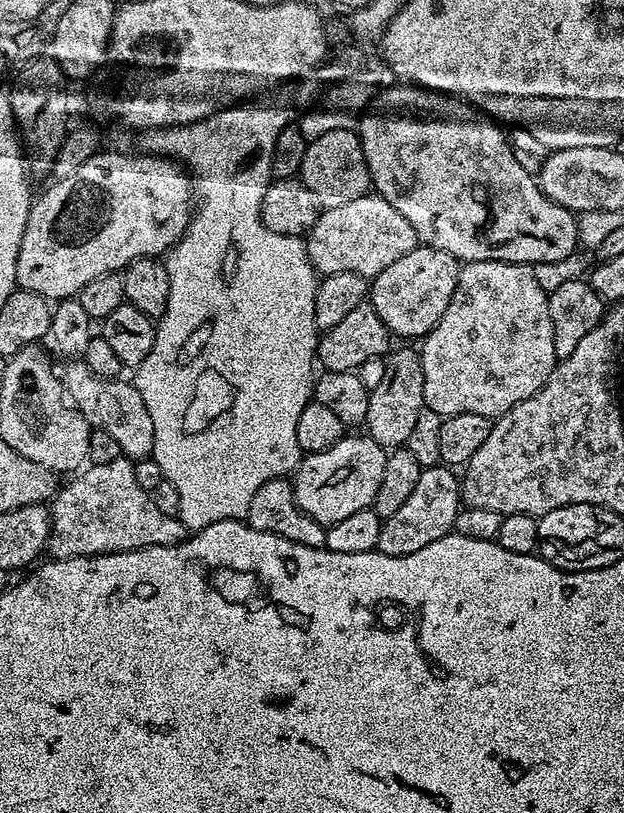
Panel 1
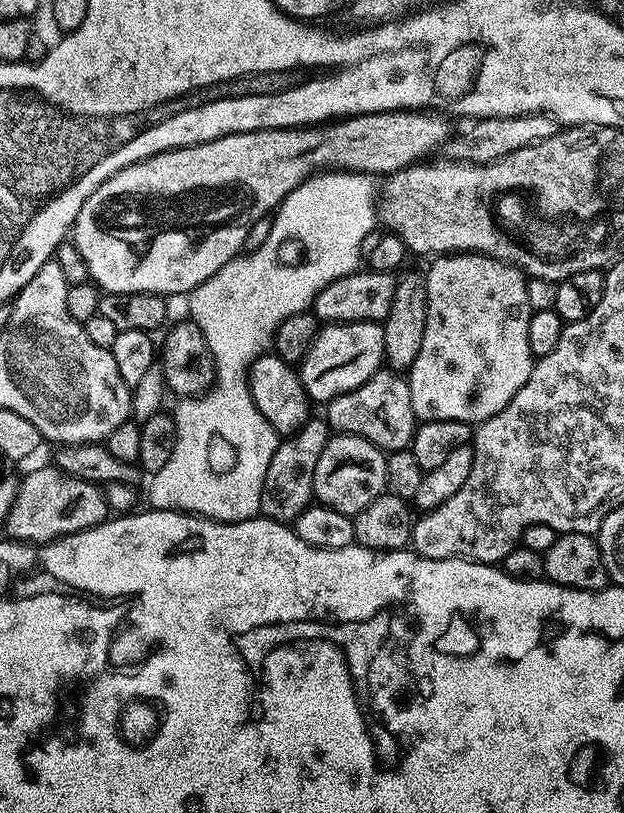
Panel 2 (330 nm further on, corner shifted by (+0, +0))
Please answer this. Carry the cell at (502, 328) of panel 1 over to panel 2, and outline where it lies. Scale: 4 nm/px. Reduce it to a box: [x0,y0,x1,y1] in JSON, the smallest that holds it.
[406,252,534,426]

